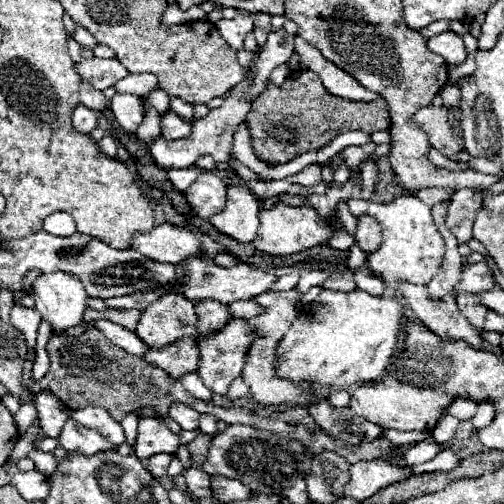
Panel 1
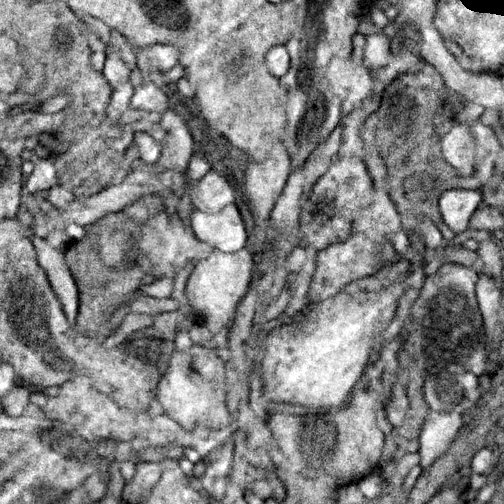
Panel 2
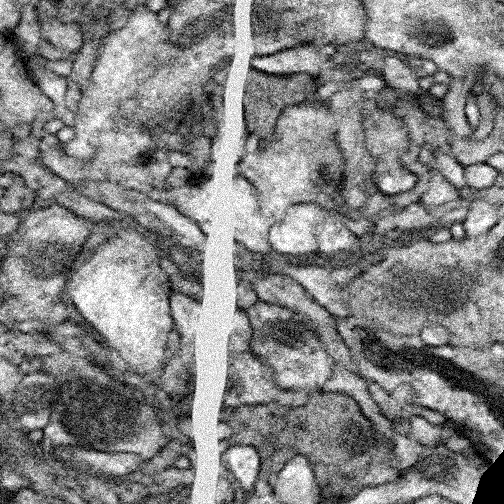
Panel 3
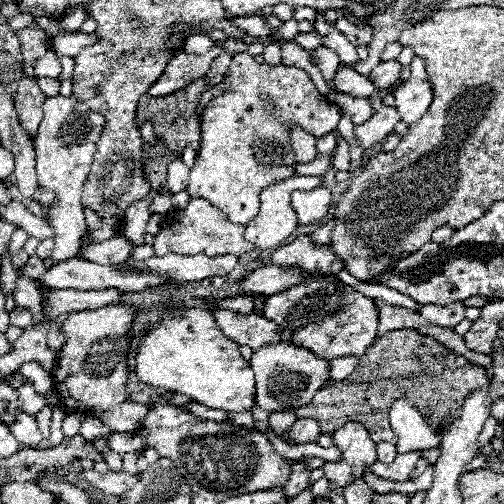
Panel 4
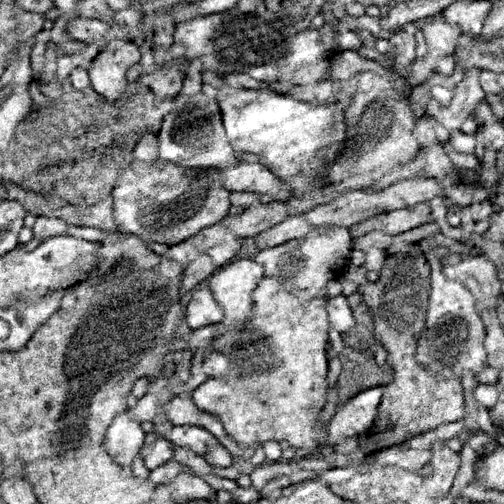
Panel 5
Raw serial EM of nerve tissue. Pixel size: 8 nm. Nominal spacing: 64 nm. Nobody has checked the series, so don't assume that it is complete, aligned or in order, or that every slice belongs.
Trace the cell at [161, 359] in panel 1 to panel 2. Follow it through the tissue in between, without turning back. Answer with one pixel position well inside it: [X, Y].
[379, 222]

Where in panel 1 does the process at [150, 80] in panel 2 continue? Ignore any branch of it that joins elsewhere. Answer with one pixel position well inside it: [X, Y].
[88, 95]

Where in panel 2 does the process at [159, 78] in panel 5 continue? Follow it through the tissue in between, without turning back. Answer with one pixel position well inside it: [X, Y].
[431, 232]

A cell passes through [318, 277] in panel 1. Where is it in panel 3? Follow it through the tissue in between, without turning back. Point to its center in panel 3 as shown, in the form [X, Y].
[246, 295]

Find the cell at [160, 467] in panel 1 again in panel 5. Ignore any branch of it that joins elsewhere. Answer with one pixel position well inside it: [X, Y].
[88, 30]

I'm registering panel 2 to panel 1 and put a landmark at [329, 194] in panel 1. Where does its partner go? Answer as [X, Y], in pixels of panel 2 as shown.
[175, 312]

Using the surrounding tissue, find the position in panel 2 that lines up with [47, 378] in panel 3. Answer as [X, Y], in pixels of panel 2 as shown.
[428, 388]

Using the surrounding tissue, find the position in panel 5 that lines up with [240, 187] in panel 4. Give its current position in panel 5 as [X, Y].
[277, 313]

